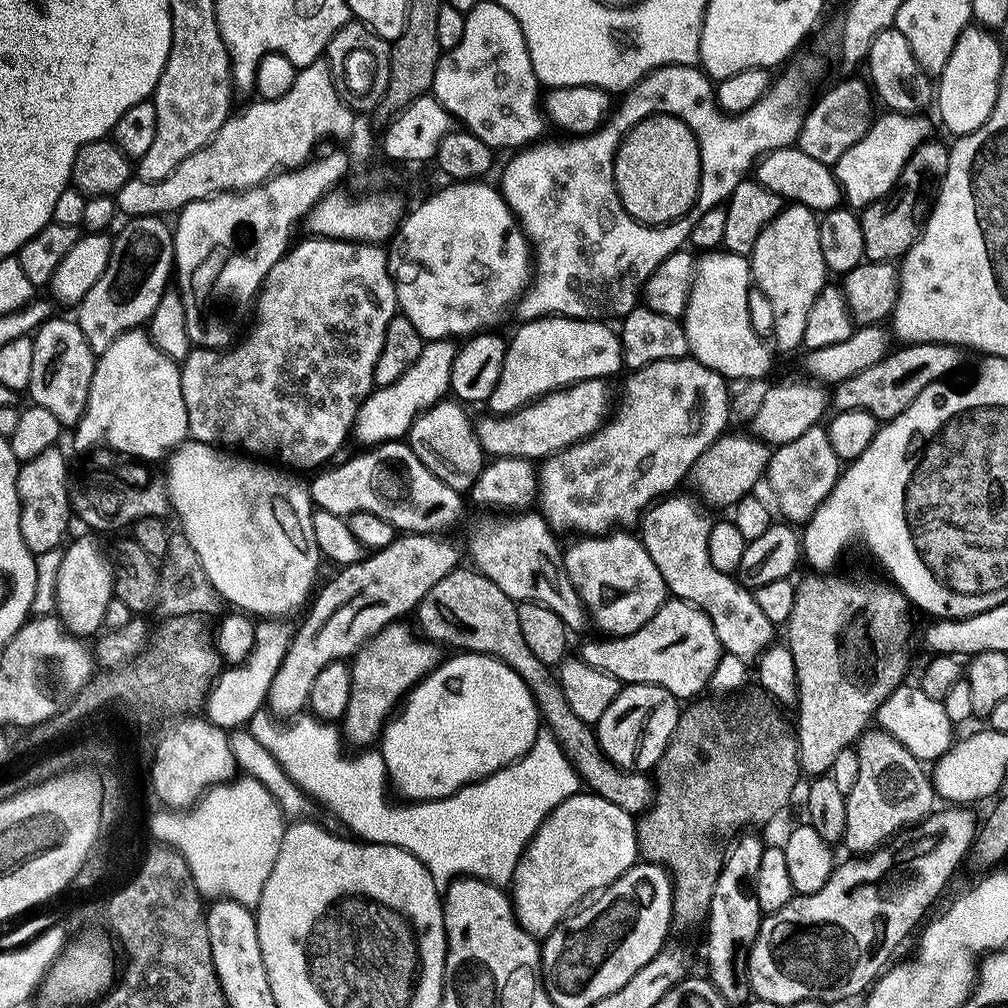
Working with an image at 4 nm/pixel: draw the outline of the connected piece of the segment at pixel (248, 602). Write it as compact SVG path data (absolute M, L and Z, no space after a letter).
M193 440L185 441L169 457L168 474L166 481L170 496L170 505L173 513L177 514L180 520L180 530L184 533L188 542L196 554L211 582L217 595L224 601L230 602L232 607L238 609L241 613L253 616L262 620L283 620L282 618L296 613L303 605L303 608L309 603L313 593L314 580L318 576L320 562L323 561L323 555L320 553L319 544L316 540L314 530L314 514L316 504L313 504L309 492L292 478L283 478L277 469L265 466L259 461L252 461L243 455L216 447L212 444L198 443Z

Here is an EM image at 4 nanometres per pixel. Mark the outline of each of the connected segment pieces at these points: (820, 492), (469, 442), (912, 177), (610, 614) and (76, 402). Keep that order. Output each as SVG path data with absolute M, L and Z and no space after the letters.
M817 426L809 430L806 434L802 434L802 438L794 438L794 442L790 442L789 444L781 444L779 447L773 451L772 461L768 464L768 475L766 477L766 484L769 484L772 487L772 492L776 495L776 504L775 507L778 509L780 507L780 512L785 521L789 525L792 526L804 526L807 525L808 521L814 518L814 514L822 507L822 505L828 501L830 498L830 494L834 489L836 489L836 483L840 481L840 477L842 475L842 461L838 458L838 454L834 454L834 446L830 446L830 438L828 437L827 431L823 427Z
M445 398L418 417L406 439L426 470L461 494L471 493L486 467L486 453L476 433L473 417L468 417L468 412L465 405Z
M935 142L923 144L908 159L908 164L900 175L900 181L896 184L896 193L863 209L859 219L862 234L865 235L865 254L871 263L886 264L899 261L908 255L917 240L924 235L930 209L950 170L951 157L949 145Z
M616 530L606 536L577 539L577 544L564 554L568 577L588 607L591 623L595 627L597 624L608 638L629 636L642 630L670 596L662 570L654 566L654 558L650 558L643 539L628 532L631 531Z
M75 319L49 320L47 324L40 327L40 331L32 340L32 345L34 346L34 367L27 390L27 395L32 396L31 403L42 410L50 410L50 414L54 414L54 418L58 418L58 422L65 429L75 429L88 410L88 399L96 373L97 353L93 352L90 344L86 342L86 334L82 334L79 323Z

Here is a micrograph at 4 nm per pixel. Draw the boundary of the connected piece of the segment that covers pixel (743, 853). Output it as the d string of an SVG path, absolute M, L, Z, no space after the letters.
M744 834L739 837L731 845L730 851L724 862L724 869L718 878L718 886L714 890L714 898L712 899L712 908L708 912L708 919L706 921L706 933L708 932L708 968L710 979L717 988L720 989L721 995L725 1000L732 1002L740 992L740 980L736 977L736 947L739 944L751 946L755 944L760 928L764 925L764 917L766 915L760 909L760 903L754 891L754 881L760 872L762 866L762 858L766 851L766 844L759 840L759 835Z

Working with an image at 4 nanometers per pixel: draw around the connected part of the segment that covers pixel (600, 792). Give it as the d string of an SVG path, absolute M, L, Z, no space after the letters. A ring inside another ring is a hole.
M457 568L432 588L417 608L416 617L419 633L429 643L438 646L446 644L471 655L494 657L513 669L533 692L543 723L562 746L568 760L575 765L581 781L587 787L589 785L595 795L605 798L619 809L633 816L643 815L655 797L651 777L645 773L625 772L606 759L596 740L595 729L574 714L559 681L550 680L551 669L531 653L519 625L518 608L516 601L495 586L492 579L474 568Z

